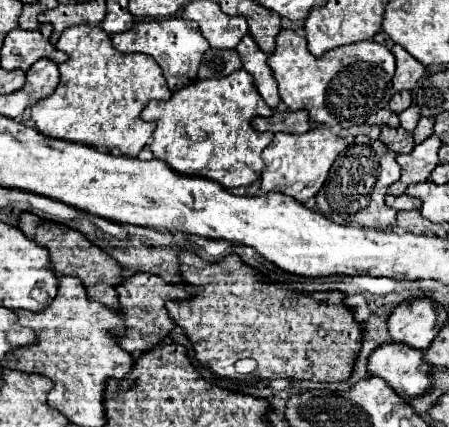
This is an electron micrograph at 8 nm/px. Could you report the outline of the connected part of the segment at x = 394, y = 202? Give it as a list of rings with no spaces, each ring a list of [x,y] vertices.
[[[388,194],[386,206],[394,208],[394,210],[414,210],[414,208],[420,208],[420,202],[414,196],[408,196],[408,194],[402,194],[402,196]]]

